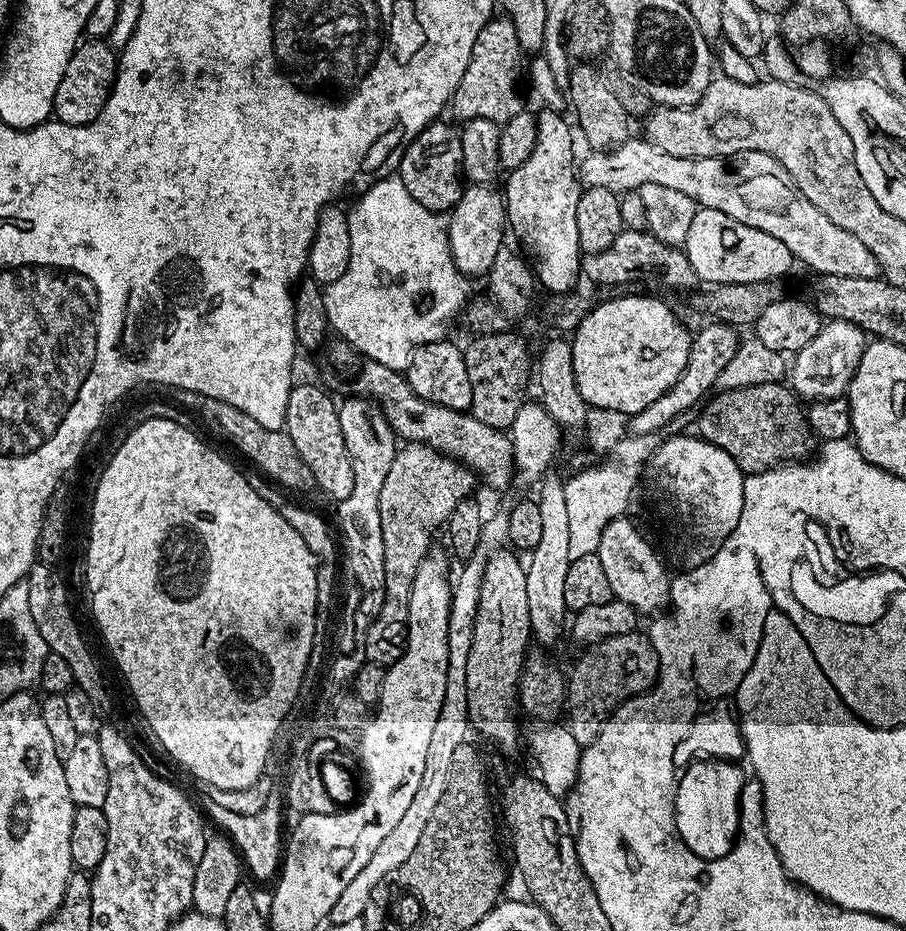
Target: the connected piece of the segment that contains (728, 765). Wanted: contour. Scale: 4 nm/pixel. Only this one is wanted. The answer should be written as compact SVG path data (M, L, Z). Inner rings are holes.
M702 758L692 761L678 778L675 794L676 832L703 860L725 857L739 833L744 772L735 761Z

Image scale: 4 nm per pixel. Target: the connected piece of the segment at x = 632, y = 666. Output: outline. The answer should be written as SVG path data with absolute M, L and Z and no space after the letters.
M640 630L606 638L585 652L588 653L584 660L573 666L572 677L569 675L566 680L566 726L570 734L574 734L574 742L591 746L602 725L624 701L645 695L655 685L656 677L660 675L660 659L647 635Z

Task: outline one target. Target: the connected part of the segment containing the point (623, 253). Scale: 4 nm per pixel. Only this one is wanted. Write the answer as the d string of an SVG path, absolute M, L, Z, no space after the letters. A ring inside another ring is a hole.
M620 232L618 238L606 250L585 255L582 260L583 279L593 280L596 284L636 284L639 280L661 280L668 288L697 287L696 271L690 266L690 258L684 253L683 247L664 244L654 238L651 232Z

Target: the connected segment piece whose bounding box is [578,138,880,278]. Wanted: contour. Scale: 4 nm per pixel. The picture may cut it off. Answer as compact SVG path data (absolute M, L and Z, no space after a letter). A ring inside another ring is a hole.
M629 138L608 152L589 151L584 161L579 161L578 175L587 187L610 190L617 194L635 192L642 186L655 182L686 194L700 208L722 210L734 222L754 226L770 238L778 238L791 254L793 261L813 268L813 273L825 276L838 274L838 278L874 278L880 276L874 254L854 238L850 230L834 226L790 178L790 174L770 154L750 150L735 152L732 156L710 158L678 158L658 150L647 138Z

